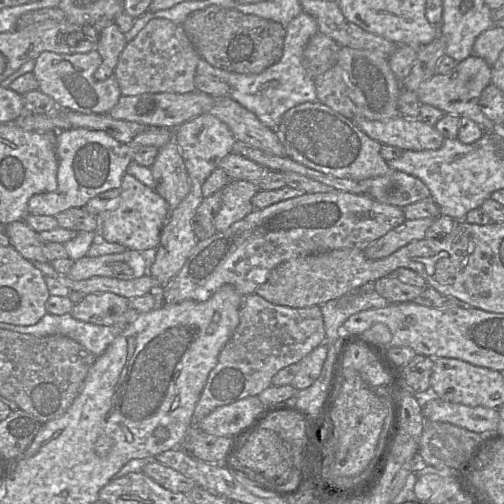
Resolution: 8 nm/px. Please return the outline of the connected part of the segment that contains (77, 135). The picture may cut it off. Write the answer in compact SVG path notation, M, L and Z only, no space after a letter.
M84 128L57 132L58 158L57 189L32 196L28 201L28 214L55 216L69 208L84 207L96 195L121 188L131 155L129 145L123 144L107 133Z

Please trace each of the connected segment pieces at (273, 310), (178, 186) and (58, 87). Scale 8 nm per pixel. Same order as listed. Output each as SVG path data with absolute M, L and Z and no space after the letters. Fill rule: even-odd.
M256 293L244 296L239 311L239 324L231 338L221 350L216 366L209 373L193 413L196 426L204 417L219 407L231 404L250 396L258 396L271 386L273 377L281 369L299 363L316 347L326 342L323 316L320 306L293 308L270 303Z
M174 140L158 150L151 170L155 180L154 190L166 200L171 212L190 191L189 176Z
M97 50L88 53L58 54L42 52L35 60L33 75L38 82L38 90L50 96L61 111L73 111L83 114L108 114L118 103L121 92L116 77L99 81L94 73L101 64Z

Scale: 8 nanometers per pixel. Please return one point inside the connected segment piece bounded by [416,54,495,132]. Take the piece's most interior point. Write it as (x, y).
(457, 92)

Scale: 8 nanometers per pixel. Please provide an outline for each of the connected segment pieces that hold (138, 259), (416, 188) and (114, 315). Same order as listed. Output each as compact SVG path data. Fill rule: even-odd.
M127 249L122 253L98 257L84 256L74 261L66 274L72 280L85 280L95 276L105 276L120 280L133 280L148 274L150 255Z
M398 170L360 180L358 185L362 195L401 208L431 197L429 188L420 179Z
M90 293L70 312L77 320L96 325L122 325L130 300L115 293Z

